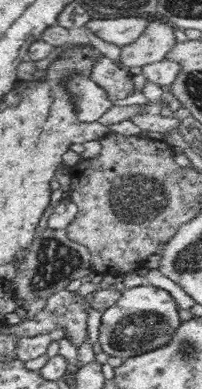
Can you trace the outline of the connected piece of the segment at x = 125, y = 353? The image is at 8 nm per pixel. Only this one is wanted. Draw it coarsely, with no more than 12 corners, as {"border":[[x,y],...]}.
{"border":[[162,287],[124,289],[103,312],[108,358],[171,345],[185,325]]}

